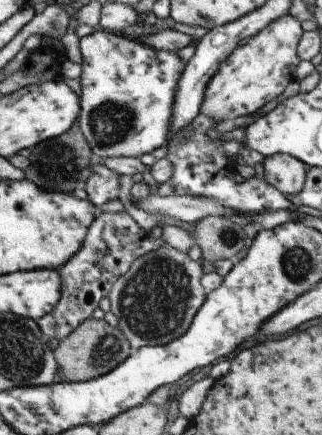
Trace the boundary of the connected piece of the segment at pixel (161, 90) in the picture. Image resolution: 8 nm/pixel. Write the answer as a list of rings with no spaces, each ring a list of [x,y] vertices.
[[[102,29],[80,39],[80,52],[83,59],[80,81],[82,112],[78,123],[95,157],[140,158],[141,155],[166,146],[170,141],[177,87],[186,69],[186,65],[179,59],[179,51],[155,50],[136,42],[129,33],[116,34]]]

